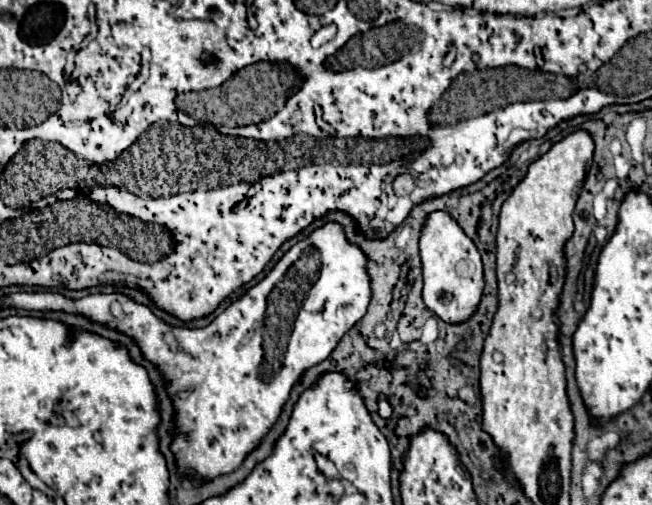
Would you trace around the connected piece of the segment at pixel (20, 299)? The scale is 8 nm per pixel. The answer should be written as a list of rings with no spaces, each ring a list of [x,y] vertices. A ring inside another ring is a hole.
[[[327,222],[291,246],[257,286],[249,288],[237,302],[231,302],[205,328],[173,328],[165,320],[157,318],[149,306],[135,302],[123,292],[99,292],[79,300],[71,300],[59,292],[13,292],[7,296],[7,304],[25,310],[65,310],[73,314],[85,314],[97,322],[125,332],[127,336],[133,336],[145,358],[157,364],[169,380],[167,390],[177,408],[177,436],[171,444],[171,450],[179,458],[179,470],[183,474],[195,470],[197,476],[211,480],[219,474],[233,472],[243,462],[243,458],[275,424],[299,376],[309,366],[323,362],[337,346],[341,336],[365,316],[371,302],[371,276],[367,270],[367,260],[367,254],[357,244],[347,240],[345,228],[339,222]],[[269,302],[273,302],[273,344],[265,348],[263,342]]]

